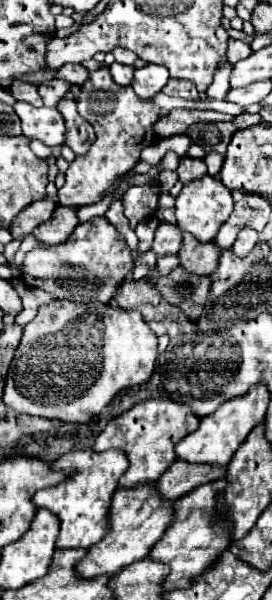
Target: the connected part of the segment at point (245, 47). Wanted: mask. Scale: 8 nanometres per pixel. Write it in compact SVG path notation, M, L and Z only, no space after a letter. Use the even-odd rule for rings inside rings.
M229 39L229 49L227 49L227 61L237 63L245 57L249 57L253 53L251 45L247 41L239 41L239 39Z

